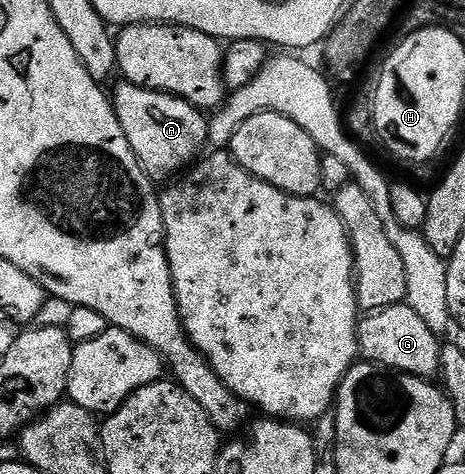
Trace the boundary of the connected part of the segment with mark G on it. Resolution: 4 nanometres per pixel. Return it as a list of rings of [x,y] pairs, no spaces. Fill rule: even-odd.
[[[407,303],[396,304],[390,308],[384,308],[382,312],[370,312],[357,325],[357,350],[368,363],[387,368],[395,372],[406,372],[412,376],[433,378],[441,371],[442,341],[430,330],[427,322],[411,310]]]

